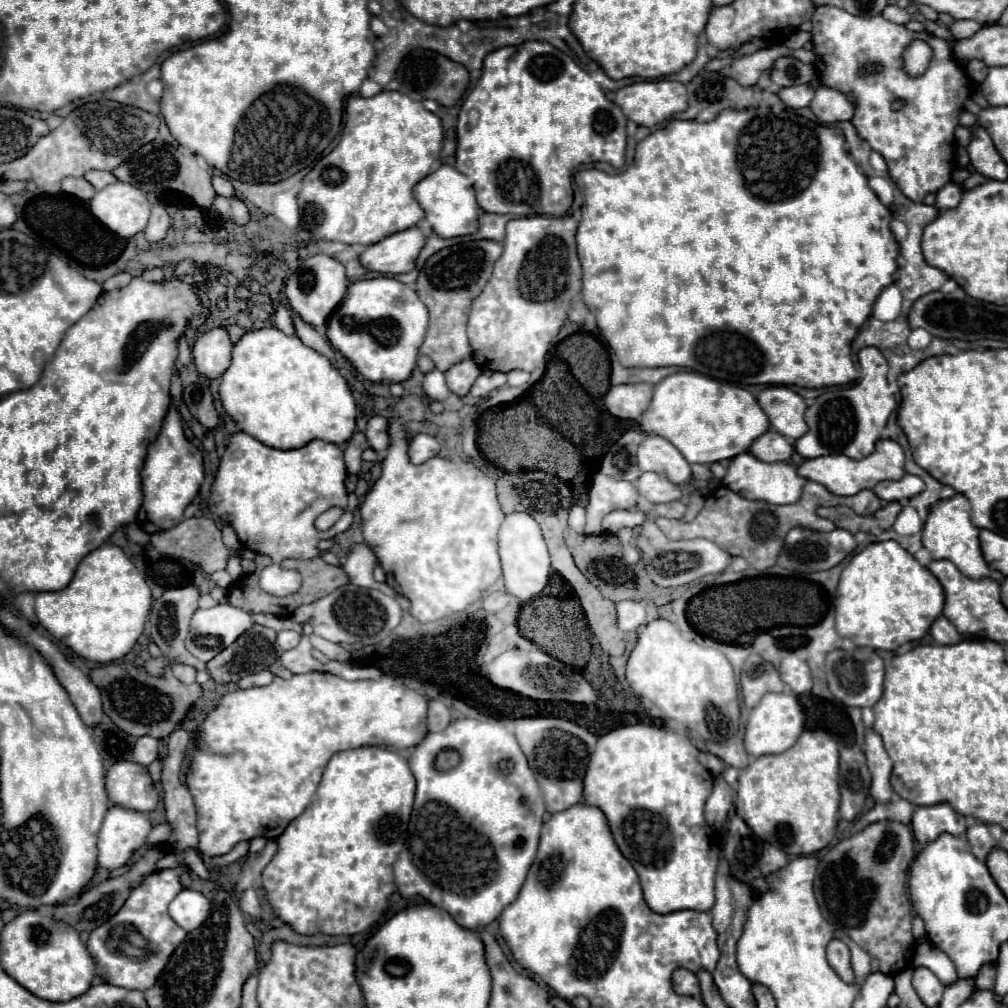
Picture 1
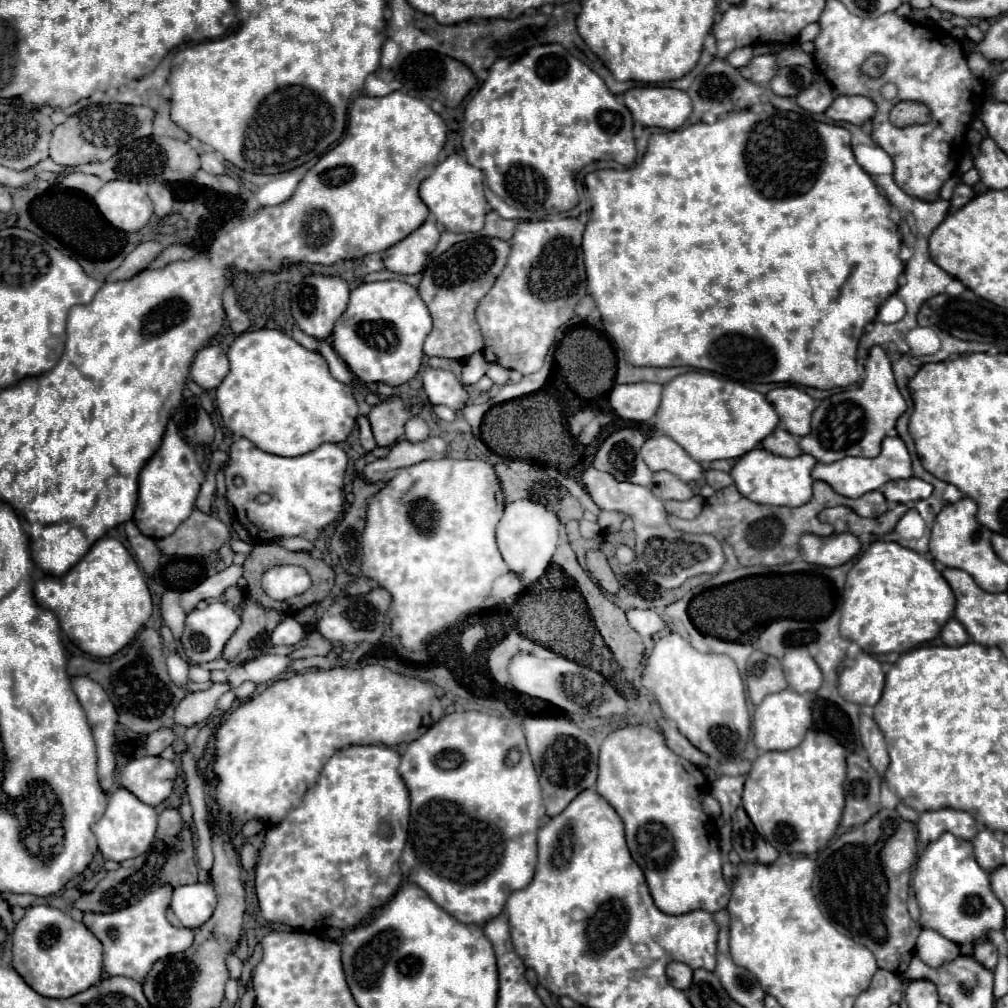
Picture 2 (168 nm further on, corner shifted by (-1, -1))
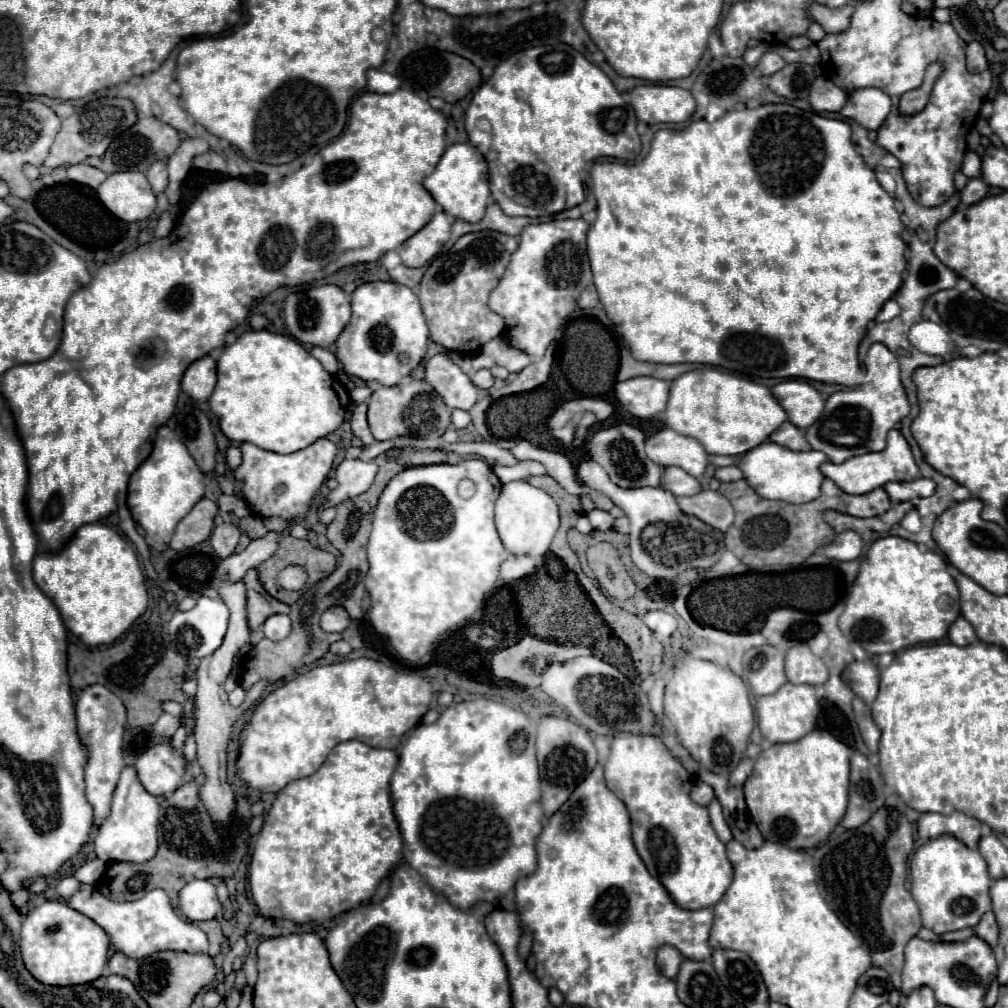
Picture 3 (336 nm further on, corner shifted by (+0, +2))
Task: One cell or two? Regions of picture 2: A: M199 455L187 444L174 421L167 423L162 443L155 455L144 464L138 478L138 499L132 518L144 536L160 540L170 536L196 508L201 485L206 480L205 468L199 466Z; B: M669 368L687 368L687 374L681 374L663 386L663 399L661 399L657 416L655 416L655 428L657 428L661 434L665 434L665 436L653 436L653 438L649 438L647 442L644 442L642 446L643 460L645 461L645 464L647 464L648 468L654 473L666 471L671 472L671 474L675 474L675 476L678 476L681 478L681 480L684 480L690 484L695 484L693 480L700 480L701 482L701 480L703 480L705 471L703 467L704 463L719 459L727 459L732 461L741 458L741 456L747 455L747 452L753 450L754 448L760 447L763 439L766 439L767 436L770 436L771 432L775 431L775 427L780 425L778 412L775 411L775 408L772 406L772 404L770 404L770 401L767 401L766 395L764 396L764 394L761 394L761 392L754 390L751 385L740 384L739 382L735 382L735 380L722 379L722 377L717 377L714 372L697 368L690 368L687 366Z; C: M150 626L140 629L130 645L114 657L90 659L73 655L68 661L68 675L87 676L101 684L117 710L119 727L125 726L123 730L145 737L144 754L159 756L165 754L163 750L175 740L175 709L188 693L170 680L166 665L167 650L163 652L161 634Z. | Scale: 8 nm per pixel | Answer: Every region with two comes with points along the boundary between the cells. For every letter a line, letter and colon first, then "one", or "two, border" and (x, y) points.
A: one
B: two, border (665, 436), (668, 435), (674, 439), (702, 464)
C: two, border (174, 728), (160, 727), (151, 731), (145, 738)

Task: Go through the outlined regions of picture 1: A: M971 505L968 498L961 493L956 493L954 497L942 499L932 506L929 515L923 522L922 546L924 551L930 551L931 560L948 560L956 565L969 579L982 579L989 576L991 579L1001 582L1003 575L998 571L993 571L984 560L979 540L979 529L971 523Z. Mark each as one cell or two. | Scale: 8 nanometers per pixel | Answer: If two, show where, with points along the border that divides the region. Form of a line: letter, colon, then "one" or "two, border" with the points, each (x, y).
A: one

